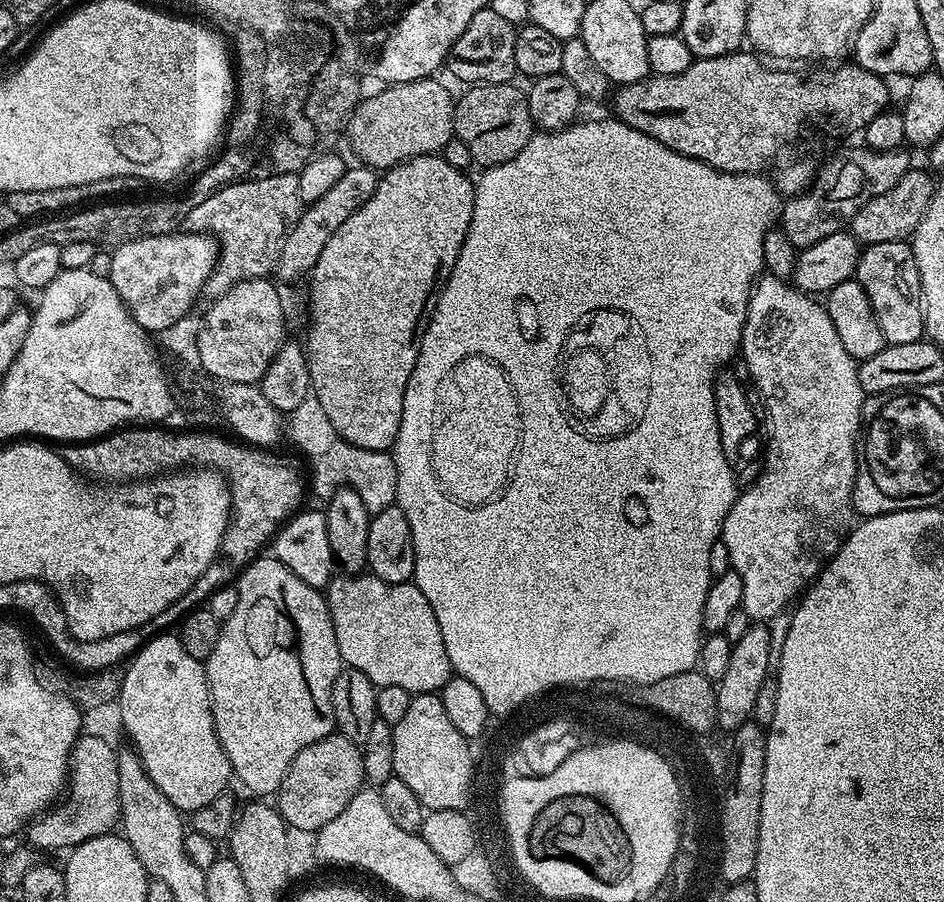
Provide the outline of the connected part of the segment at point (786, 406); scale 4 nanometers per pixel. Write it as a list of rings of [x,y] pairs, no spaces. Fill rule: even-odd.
[[[764,274],[752,285],[752,293],[748,299],[746,322],[743,324],[743,338],[740,341],[740,356],[744,358],[750,375],[756,379],[756,386],[768,412],[770,434],[766,446],[766,456],[762,458],[762,470],[752,484],[747,485],[737,495],[735,502],[724,519],[720,528],[720,539],[724,541],[730,554],[731,571],[742,578],[742,607],[753,622],[772,622],[772,619],[801,595],[802,590],[820,575],[821,568],[832,559],[832,555],[840,549],[841,543],[856,522],[856,511],[852,504],[853,486],[856,484],[857,459],[861,418],[866,393],[858,380],[859,363],[844,349],[839,340],[838,330],[834,330],[834,322],[830,322],[827,307],[823,303],[815,304],[813,297],[807,292],[800,291],[791,283],[779,280],[776,274]]]

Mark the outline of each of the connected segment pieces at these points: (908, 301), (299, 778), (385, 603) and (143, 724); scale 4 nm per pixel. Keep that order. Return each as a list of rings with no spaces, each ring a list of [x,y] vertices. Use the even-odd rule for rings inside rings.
[[[891,240],[869,244],[858,258],[854,279],[866,290],[874,318],[882,326],[885,345],[909,344],[924,340],[924,295],[918,274],[918,262],[908,240]]]
[[[333,734],[306,746],[306,750],[302,750],[298,758],[290,762],[290,770],[286,770],[286,778],[280,783],[278,811],[289,829],[296,831],[297,828],[300,832],[315,834],[322,826],[326,826],[326,822],[334,822],[334,818],[338,818],[338,814],[342,814],[342,810],[350,806],[350,798],[362,791],[365,784],[364,753],[361,745],[345,736]]]
[[[336,574],[328,583],[326,599],[341,661],[362,670],[377,688],[402,686],[413,694],[436,694],[452,679],[438,618],[415,583],[391,584],[371,574]]]
[[[157,634],[131,657],[127,668],[123,673],[124,681],[120,691],[124,731],[127,739],[132,739],[131,747],[139,754],[154,786],[158,786],[158,790],[162,790],[172,805],[184,814],[194,813],[202,806],[214,802],[214,798],[225,795],[227,788],[224,787],[228,780],[233,779],[232,767],[216,737],[216,727],[212,721],[212,700],[208,696],[208,679],[204,676],[203,663],[183,649],[179,635]]]

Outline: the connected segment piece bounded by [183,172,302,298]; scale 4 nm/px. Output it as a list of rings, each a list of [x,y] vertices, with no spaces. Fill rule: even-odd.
[[[294,172],[278,174],[277,176],[263,176],[261,180],[239,180],[236,184],[227,184],[220,188],[206,202],[195,202],[188,209],[188,217],[183,222],[183,227],[190,232],[202,232],[216,237],[218,255],[216,265],[210,278],[204,284],[204,292],[209,297],[221,296],[238,282],[253,280],[259,276],[267,277],[273,271],[274,260],[278,245],[288,229],[300,219],[302,205],[298,194],[298,175]]]

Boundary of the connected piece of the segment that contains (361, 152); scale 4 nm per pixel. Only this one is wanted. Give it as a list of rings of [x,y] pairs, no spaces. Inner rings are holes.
[[[436,78],[394,84],[381,89],[381,92],[365,100],[363,97],[346,120],[346,140],[352,143],[352,152],[360,159],[357,161],[370,168],[387,170],[415,156],[443,153],[446,142],[454,139],[454,96]]]

